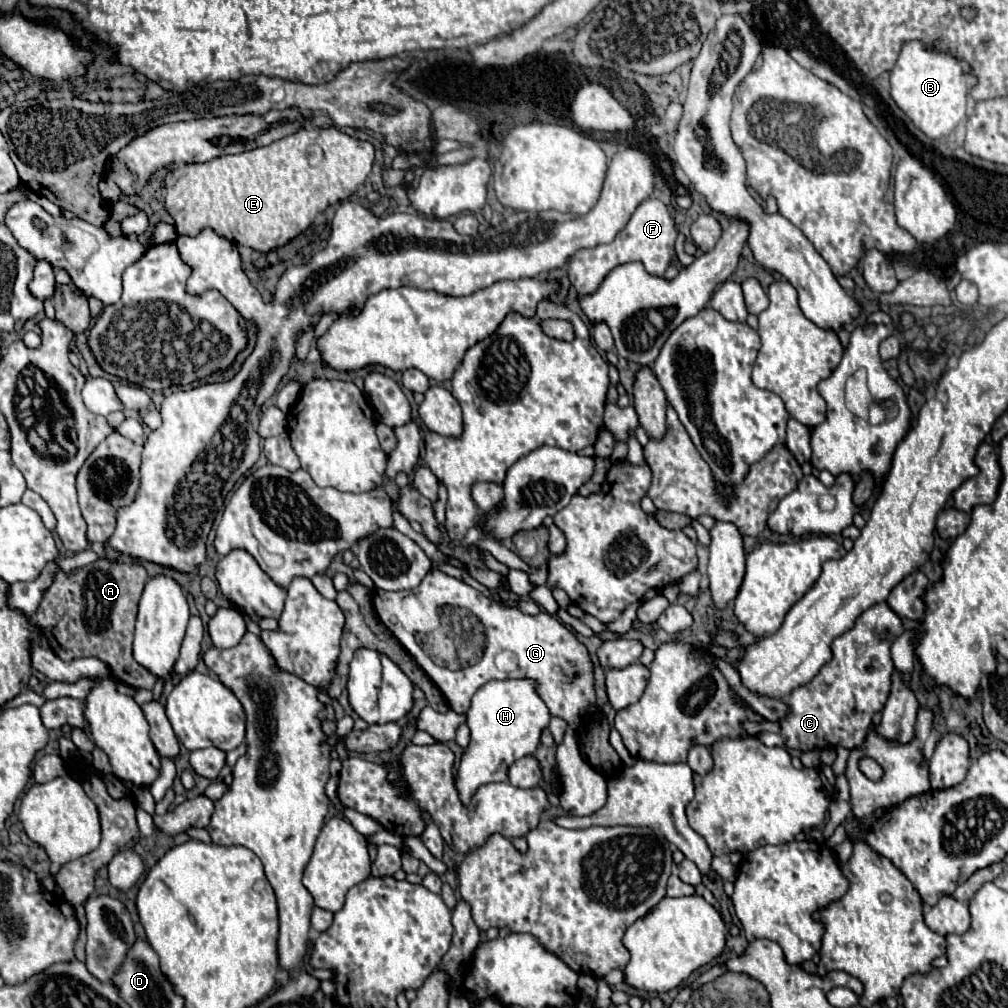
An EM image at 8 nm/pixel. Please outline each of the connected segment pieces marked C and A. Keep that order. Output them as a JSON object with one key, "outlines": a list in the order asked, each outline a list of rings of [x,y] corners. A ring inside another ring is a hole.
{"outlines":[[[[875,604],[865,610],[855,626],[833,640],[833,660],[821,668],[821,672],[805,686],[793,690],[785,704],[789,712],[779,720],[779,734],[764,732],[759,739],[766,746],[787,746],[801,752],[823,748],[855,748],[865,740],[867,728],[873,716],[883,710],[891,690],[891,644],[903,634],[905,626],[901,618],[885,604]],[[863,646],[863,652],[859,650]]],[[[105,558],[69,574],[57,570],[33,622],[41,628],[51,650],[61,660],[97,656],[109,664],[111,676],[117,682],[125,682],[137,690],[151,690],[157,682],[155,674],[149,674],[149,670],[133,658],[133,626],[147,576],[147,570],[139,562],[109,562]]]]}

